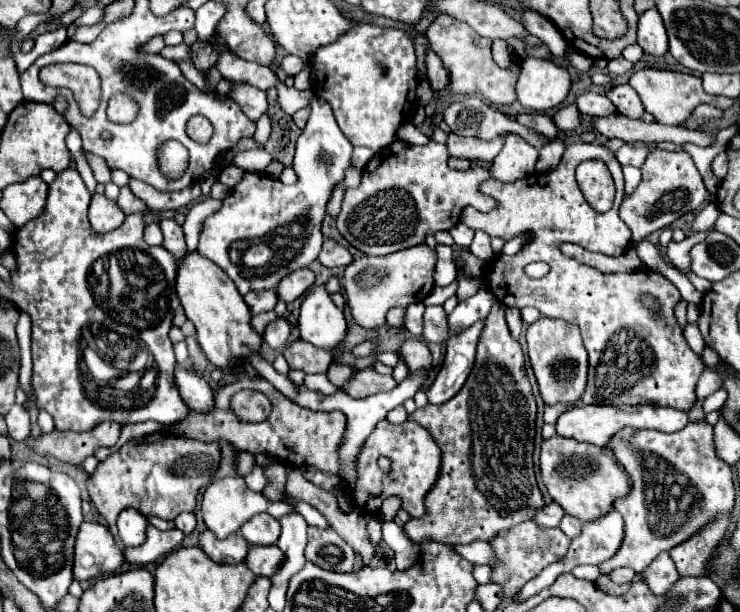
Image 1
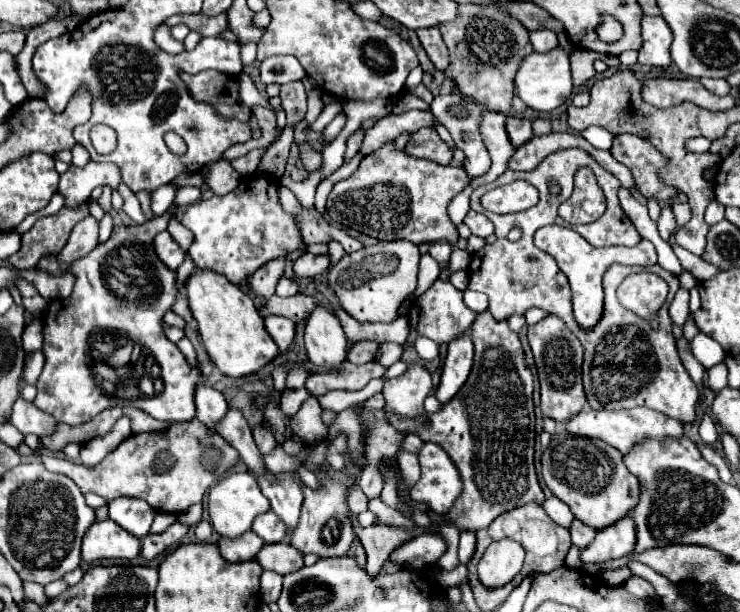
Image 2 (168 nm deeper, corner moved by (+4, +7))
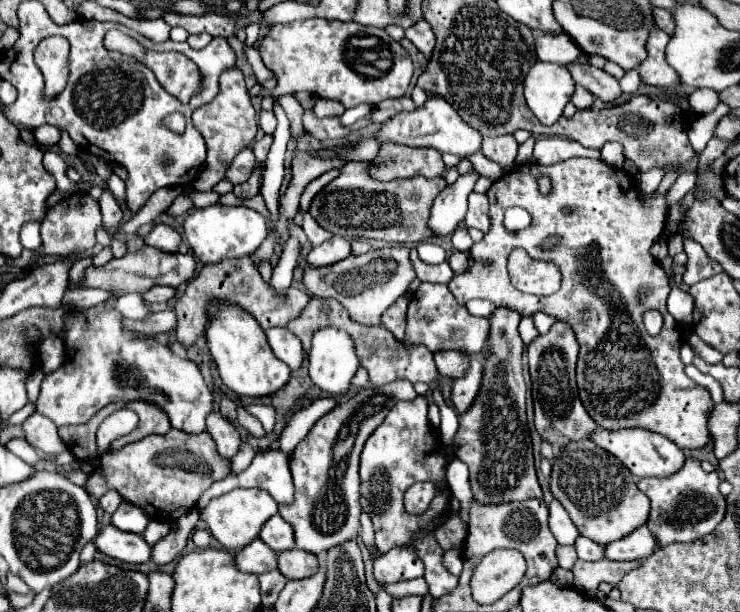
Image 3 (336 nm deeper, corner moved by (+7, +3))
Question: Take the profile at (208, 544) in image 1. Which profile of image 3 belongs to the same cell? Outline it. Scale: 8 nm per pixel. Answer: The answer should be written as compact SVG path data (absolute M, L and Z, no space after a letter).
M260 538L252 540L246 548L234 552L234 564L240 572L262 574L276 570L276 552L272 552Z

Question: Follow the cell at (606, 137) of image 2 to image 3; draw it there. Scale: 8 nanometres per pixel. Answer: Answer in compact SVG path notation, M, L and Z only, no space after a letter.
M608 142L602 146L600 150L600 160L612 168L622 168L624 164L624 154L622 154L622 146L618 142Z

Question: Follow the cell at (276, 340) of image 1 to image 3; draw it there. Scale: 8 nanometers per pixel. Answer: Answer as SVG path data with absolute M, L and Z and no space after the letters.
M268 328L266 330L268 344L272 352L288 364L290 370L298 370L302 364L302 344L296 334L292 334L288 328Z

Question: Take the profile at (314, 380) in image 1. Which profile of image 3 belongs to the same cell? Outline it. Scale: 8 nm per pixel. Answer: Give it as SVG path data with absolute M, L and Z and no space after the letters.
M362 510L360 524L362 524L362 534L360 534L360 538L362 538L362 542L370 548L372 558L376 558L378 554L372 550L372 546L374 546L374 524L372 524L372 518L370 518L370 514L368 514L366 510Z

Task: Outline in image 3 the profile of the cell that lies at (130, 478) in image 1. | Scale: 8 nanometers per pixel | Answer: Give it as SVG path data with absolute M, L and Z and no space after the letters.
M170 428L164 436L146 436L116 452L106 452L100 460L100 468L88 476L84 490L94 500L100 500L112 488L130 504L138 504L152 520L172 522L190 512L214 480L222 480L230 474L230 466L226 464L222 468L220 462L224 460L216 456L214 440L206 432L188 434Z

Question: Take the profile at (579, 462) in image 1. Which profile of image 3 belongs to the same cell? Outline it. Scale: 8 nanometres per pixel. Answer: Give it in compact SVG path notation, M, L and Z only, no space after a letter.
M592 440L572 442L554 452L550 492L566 508L578 532L596 544L620 540L642 526L650 512L650 500L638 490L632 472Z

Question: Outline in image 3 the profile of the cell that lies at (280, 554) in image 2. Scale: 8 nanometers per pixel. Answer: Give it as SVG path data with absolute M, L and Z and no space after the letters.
M292 548L278 554L278 570L288 580L300 580L304 576L312 576L318 568L318 558L310 556L310 552Z

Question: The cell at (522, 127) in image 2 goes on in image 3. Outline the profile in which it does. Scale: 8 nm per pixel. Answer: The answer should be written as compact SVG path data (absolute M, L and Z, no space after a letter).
M504 134L498 138L484 138L482 140L482 154L488 160L498 162L504 168L512 168L514 166L514 158L518 152L518 142L512 134Z

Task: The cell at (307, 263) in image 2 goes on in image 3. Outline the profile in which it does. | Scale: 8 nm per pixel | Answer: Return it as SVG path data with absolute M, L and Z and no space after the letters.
M334 236L332 240L320 244L320 246L314 246L308 256L306 256L306 262L314 268L320 268L320 266L330 266L334 262L340 262L342 258L350 256L350 244L348 240L340 238L340 236Z

